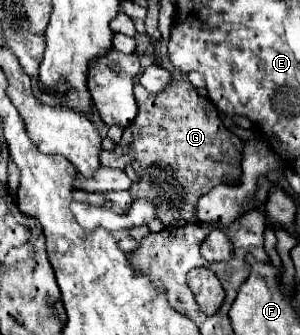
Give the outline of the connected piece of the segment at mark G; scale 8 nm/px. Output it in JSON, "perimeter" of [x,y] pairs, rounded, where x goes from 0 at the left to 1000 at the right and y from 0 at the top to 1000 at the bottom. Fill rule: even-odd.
{"perimeter":[[[577,236],[537,278],[500,278],[470,251],[447,257],[447,284],[463,313],[463,343],[437,379],[410,385],[410,409],[377,451],[337,451],[330,487],[350,499],[417,504],[443,481],[463,481],[477,516],[457,540],[430,558],[443,600],[490,594],[517,606],[523,654],[570,672],[617,672],[617,666],[663,666],[650,642],[657,600],[670,582],[697,576],[730,546],[783,546],[803,528],[803,445],[810,421],[777,403],[730,355],[723,319],[697,307],[697,296],[670,290],[657,266],[630,242]]]}

